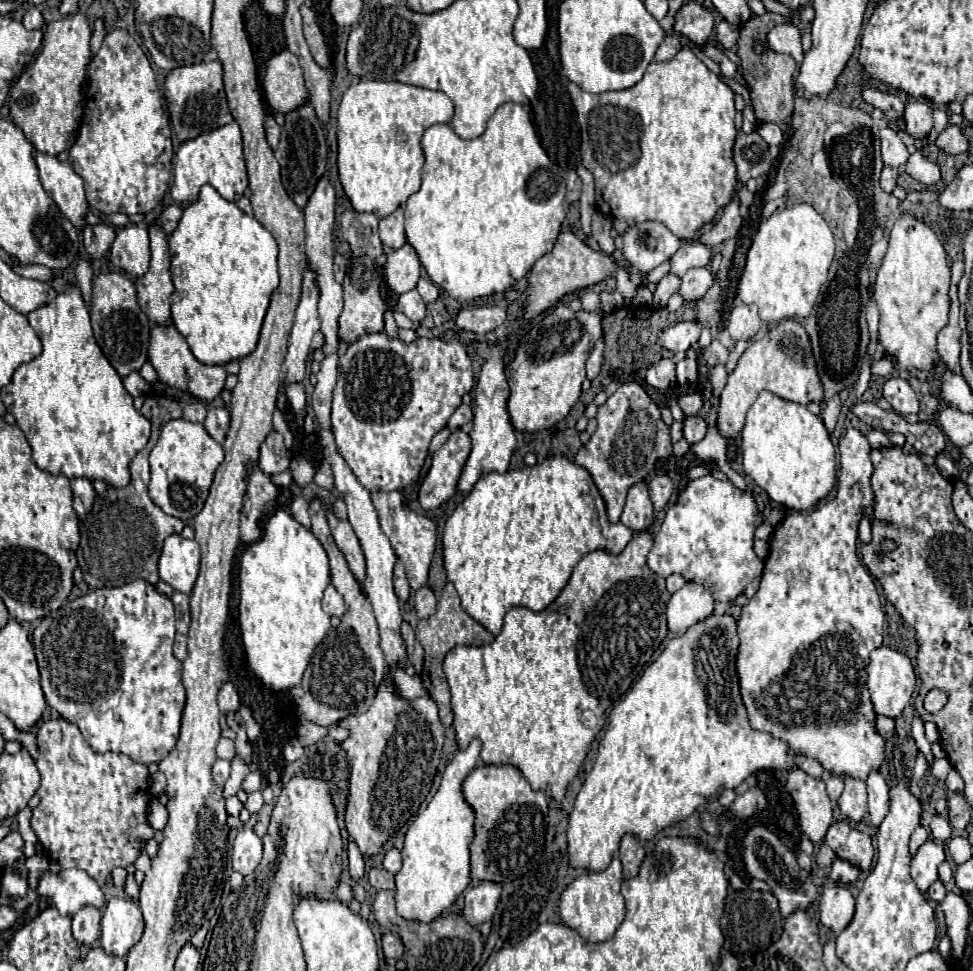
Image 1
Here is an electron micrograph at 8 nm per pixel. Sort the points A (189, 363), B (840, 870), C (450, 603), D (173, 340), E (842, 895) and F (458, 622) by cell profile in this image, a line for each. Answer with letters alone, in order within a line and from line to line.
A D
B
C F
E

